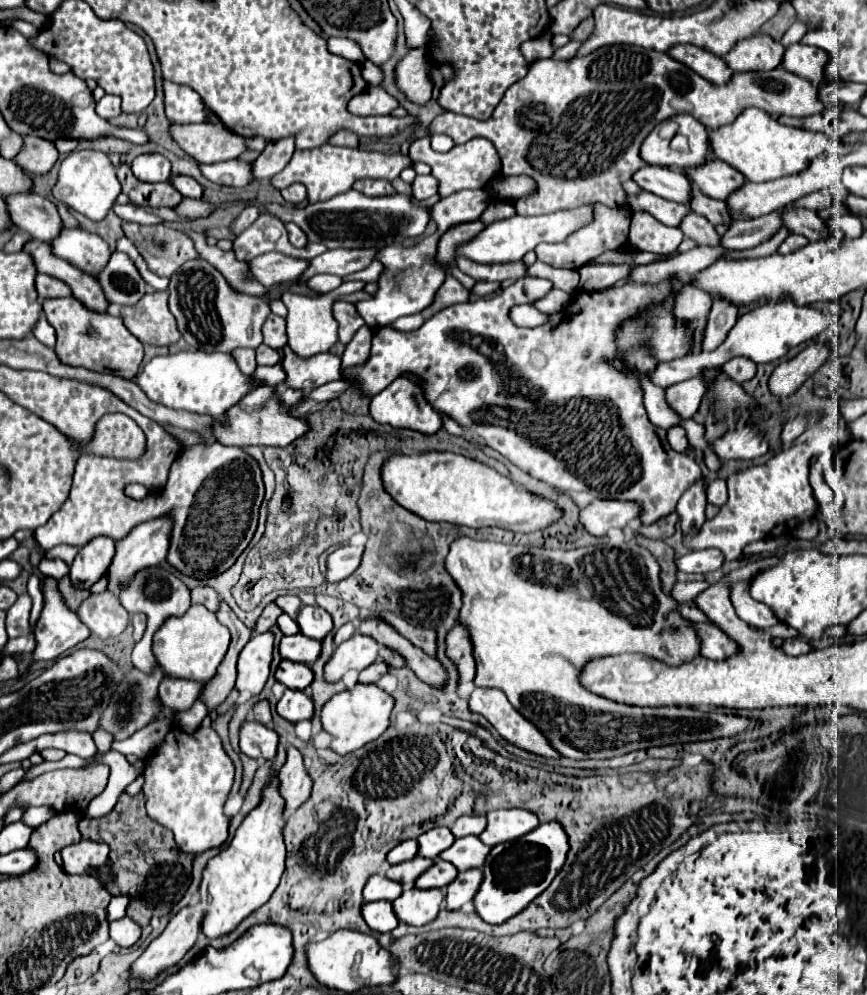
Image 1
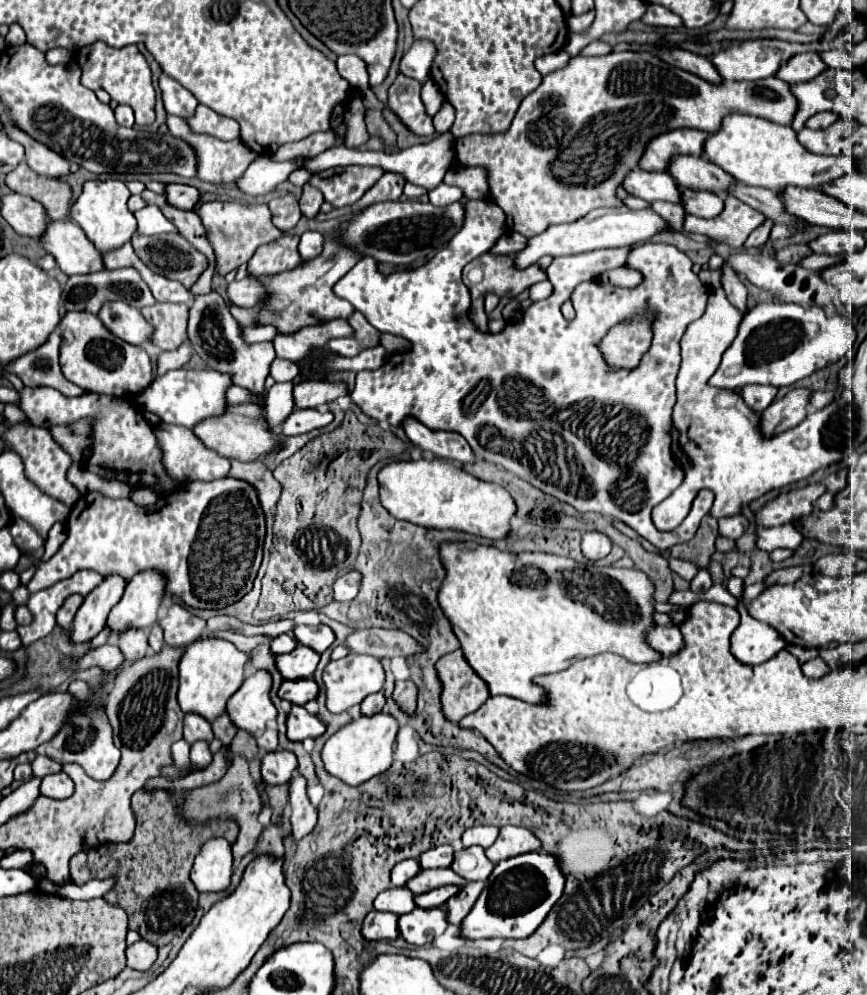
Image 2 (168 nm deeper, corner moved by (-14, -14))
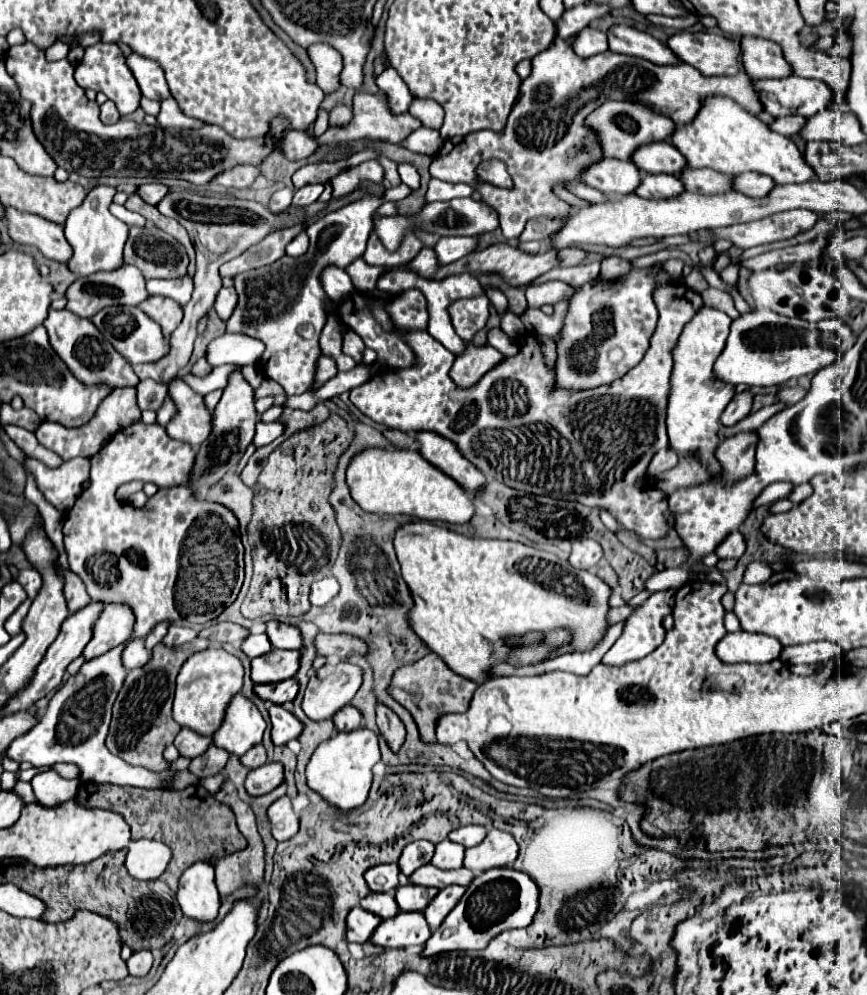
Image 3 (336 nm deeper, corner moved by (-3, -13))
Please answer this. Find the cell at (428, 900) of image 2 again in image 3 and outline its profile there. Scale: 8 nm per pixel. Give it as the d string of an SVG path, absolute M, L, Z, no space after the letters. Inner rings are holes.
M405 884L405 886L397 886L395 902L401 912L421 912L427 908L427 904L435 898L437 892L439 892L437 888Z

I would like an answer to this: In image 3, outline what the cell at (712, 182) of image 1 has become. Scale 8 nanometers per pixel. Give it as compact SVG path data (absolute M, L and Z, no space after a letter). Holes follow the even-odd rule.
M649 142L645 146L639 146L631 154L631 162L641 172L651 172L651 174L679 174L687 162L683 162L683 156L671 146L669 142Z

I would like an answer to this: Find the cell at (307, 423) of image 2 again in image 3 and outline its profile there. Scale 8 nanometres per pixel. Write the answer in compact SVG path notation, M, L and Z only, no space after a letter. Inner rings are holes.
M259 422L257 432L255 432L255 438L253 438L253 446L255 446L255 448L267 446L267 444L273 442L277 436L281 436L281 432L283 432L281 422L271 422L271 424Z

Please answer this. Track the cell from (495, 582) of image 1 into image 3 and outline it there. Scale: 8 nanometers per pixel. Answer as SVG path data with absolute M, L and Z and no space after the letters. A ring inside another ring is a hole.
M419 520L419 522L407 522L405 526L401 526L397 532L395 532L395 538L393 538L393 546L395 546L395 552L397 552L397 560L401 564L401 574L403 574L403 580L411 592L411 598L413 598L413 608L409 610L407 614L407 622L409 626L413 628L413 632L417 632L417 636L443 660L447 662L447 666L451 670L455 670L457 674L465 676L465 678L471 678L473 682L481 684L481 682L487 682L491 676L489 676L489 668L497 666L497 664L511 664L511 666L527 666L527 664L537 664L537 662L543 662L543 658L553 652L555 648L549 648L549 646L529 646L529 648L513 648L513 646L507 646L505 644L505 638L509 634L525 634L525 632L547 632L547 630L555 630L555 628L569 628L573 632L573 646L577 648L577 652L587 652L591 650L603 636L605 636L605 616L607 616L607 610L609 610L609 594L611 594L611 588L599 580L593 572L587 572L587 570L575 570L569 566L567 560L561 560L557 558L555 554L549 554L549 552L541 552L539 548L531 548L531 546L525 546L521 542L511 542L511 540L485 540L485 538L467 538L463 534L457 534L457 532L451 532L447 528L439 528L431 522L425 522L425 520Z

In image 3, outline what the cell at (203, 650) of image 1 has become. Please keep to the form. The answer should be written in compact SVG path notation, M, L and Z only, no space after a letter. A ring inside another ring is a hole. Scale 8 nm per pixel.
M207 648L193 654L177 676L177 690L173 702L173 720L183 728L189 728L201 736L213 736L223 724L225 710L231 700L243 688L243 666L239 658L231 656L223 648Z

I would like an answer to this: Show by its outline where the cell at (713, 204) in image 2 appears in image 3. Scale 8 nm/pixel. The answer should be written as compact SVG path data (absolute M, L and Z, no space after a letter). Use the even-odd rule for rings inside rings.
M643 174L639 188L633 192L639 198L673 198L681 194L683 186L677 176L671 174Z

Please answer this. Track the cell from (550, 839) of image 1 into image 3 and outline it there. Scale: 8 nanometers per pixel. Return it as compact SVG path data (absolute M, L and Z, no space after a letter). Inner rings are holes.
M511 868L487 870L481 876L475 876L463 898L447 914L443 924L431 934L421 956L429 958L441 952L451 950L483 950L487 944L501 932L513 928L527 928L537 912L539 888L527 874Z

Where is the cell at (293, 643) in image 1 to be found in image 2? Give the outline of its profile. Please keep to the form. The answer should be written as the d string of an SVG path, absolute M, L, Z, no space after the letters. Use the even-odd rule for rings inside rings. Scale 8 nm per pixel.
M298 645L292 653L278 655L276 665L282 671L284 679L306 679L312 677L316 671L316 665L320 661L320 655L304 645Z

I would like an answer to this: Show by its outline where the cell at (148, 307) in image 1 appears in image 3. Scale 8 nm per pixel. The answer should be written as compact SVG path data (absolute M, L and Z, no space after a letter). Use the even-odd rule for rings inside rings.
M149 296L139 304L139 308L143 312L147 312L149 318L153 318L167 336L179 326L179 322L183 318L183 306L171 298L163 298L163 296Z

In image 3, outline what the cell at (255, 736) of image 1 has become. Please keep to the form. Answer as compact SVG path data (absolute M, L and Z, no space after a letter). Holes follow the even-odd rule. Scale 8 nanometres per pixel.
M267 762L259 770L251 770L245 780L245 790L251 796L263 796L275 790L283 782L283 766L279 762Z

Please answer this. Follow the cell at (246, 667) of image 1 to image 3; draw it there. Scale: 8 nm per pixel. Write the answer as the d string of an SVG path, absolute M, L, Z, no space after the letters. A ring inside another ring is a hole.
M243 694L227 708L223 726L213 734L217 748L223 748L235 756L243 756L253 746L261 744L265 732L265 720L257 706Z

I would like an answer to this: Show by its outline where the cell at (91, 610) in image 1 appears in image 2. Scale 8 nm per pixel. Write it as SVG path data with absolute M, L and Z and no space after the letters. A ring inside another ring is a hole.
M126 627L118 633L114 633L114 637L116 637L116 645L120 647L124 659L136 661L148 653L148 637L144 635L142 629Z

